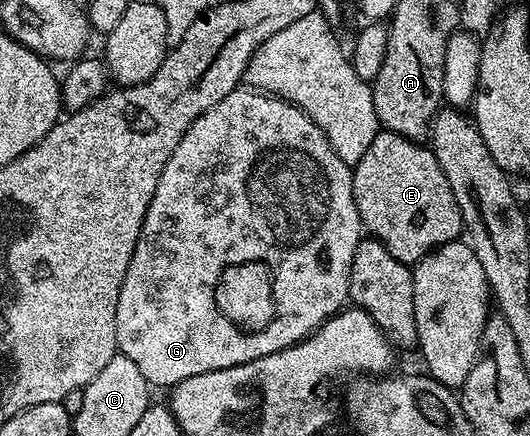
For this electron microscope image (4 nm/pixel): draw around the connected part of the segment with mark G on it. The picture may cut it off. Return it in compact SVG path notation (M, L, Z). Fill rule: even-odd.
M236 88L233 92L229 92L229 96L225 96L225 100L217 100L217 104L213 104L213 108L209 108L209 112L205 112L201 116L197 116L197 120L193 120L193 124L189 128L189 132L185 132L185 136L181 136L181 144L177 144L177 148L173 148L173 156L169 156L169 164L165 164L165 172L161 172L161 180L157 180L157 192L153 192L153 200L149 204L149 208L145 212L145 220L141 224L141 232L137 240L137 248L133 248L133 256L129 260L129 268L125 272L125 280L121 284L121 296L117 296L117 320L115 321L115 331L117 332L117 350L118 353L124 354L129 360L133 360L133 364L137 364L137 368L141 368L141 376L145 376L145 380L152 386L164 386L170 388L178 384L181 380L189 380L189 376L201 376L201 372L217 372L221 368L233 368L237 364L249 364L249 360L257 360L261 356L269 356L273 352L281 352L285 348L295 345L306 338L308 334L314 334L332 314L338 314L340 310L344 309L345 303L348 301L349 295L347 289L349 288L349 272L353 264L353 256L357 252L357 244L361 237L361 223L359 221L359 213L357 212L357 204L353 200L353 180L351 179L352 167L341 160L337 156L337 152L331 147L329 140L326 138L324 132L313 122L313 120L302 111L301 108L294 106L294 104L286 102L285 99L276 98L272 94L260 93L256 89L250 88ZM269 248L273 250L291 250L293 254L283 254L285 262L287 262L287 290L285 298L277 298L277 312L272 312L271 316L267 318L265 324L261 324L265 330L245 330L229 312L225 314L221 308L217 308L217 292L223 294L223 274L231 268L241 268L239 260L245 256L245 252L251 250L265 250Z

